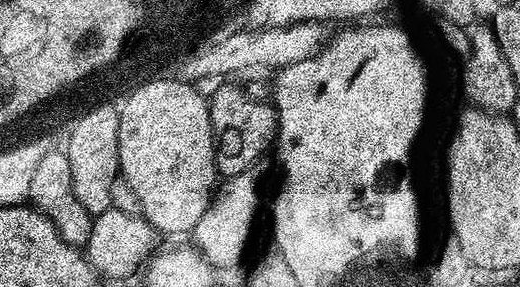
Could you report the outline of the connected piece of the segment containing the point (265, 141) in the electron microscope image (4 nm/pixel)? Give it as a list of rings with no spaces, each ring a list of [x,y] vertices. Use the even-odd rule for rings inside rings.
[[[233,82],[218,83],[213,93],[208,93],[207,105],[213,135],[213,161],[218,177],[226,178],[254,167],[265,147],[270,147],[275,134],[276,113],[270,103],[260,104]]]

